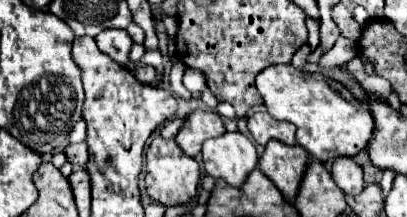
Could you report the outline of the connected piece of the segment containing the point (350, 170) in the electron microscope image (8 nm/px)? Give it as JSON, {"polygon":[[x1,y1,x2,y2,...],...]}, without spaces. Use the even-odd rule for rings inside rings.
{"polygon":[[348,156,334,162,332,178,344,194,360,194,364,190,362,168]]}

